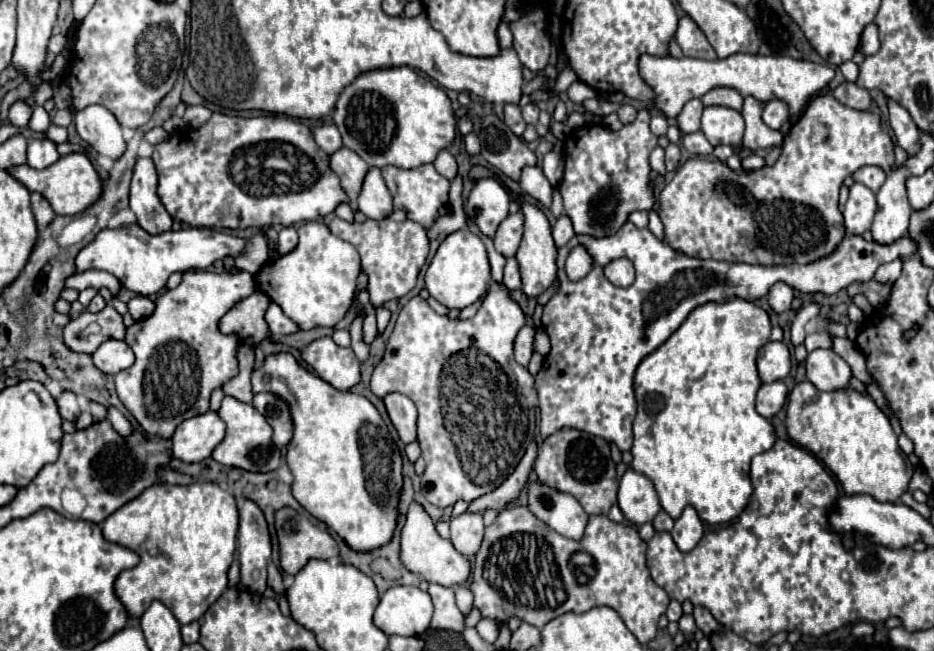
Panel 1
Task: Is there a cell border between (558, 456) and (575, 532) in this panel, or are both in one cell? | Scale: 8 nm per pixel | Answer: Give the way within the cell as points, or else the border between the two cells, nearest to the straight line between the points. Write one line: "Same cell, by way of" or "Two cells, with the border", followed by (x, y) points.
Two cells, with the border (538, 480), (539, 483), (559, 491), (559, 493), (573, 495), (590, 516)

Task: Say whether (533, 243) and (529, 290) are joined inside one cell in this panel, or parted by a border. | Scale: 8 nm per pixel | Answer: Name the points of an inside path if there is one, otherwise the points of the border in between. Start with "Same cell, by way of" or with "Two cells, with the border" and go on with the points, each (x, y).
Same cell, by way of (531, 267)

